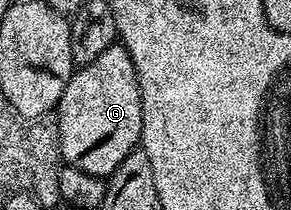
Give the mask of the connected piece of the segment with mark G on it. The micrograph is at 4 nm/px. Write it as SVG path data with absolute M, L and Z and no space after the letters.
M122 44L105 48L93 64L78 67L72 73L69 84L65 84L65 92L61 92L61 100L57 107L57 125L59 127L59 153L66 165L91 174L94 178L106 179L129 156L131 150L140 145L143 137L143 109L141 108L141 92L137 84L137 72L133 68L133 60Z

